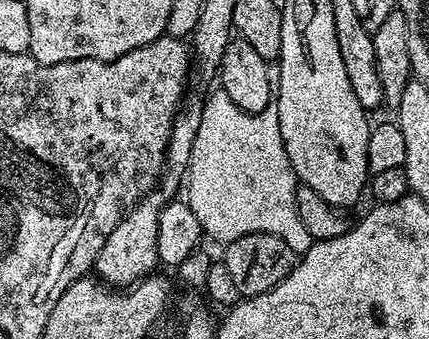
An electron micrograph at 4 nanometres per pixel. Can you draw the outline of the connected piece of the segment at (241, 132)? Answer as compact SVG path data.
M214 89L213 95L205 98L203 116L199 120L199 132L191 148L187 186L187 201L191 212L199 216L199 224L206 235L221 234L222 243L234 242L239 236L248 234L279 234L291 243L299 256L313 247L314 238L303 220L299 220L299 208L295 208L295 196L299 185L291 168L291 160L283 148L283 136L279 132L279 112L270 104L258 114L248 114L227 96L223 89Z

